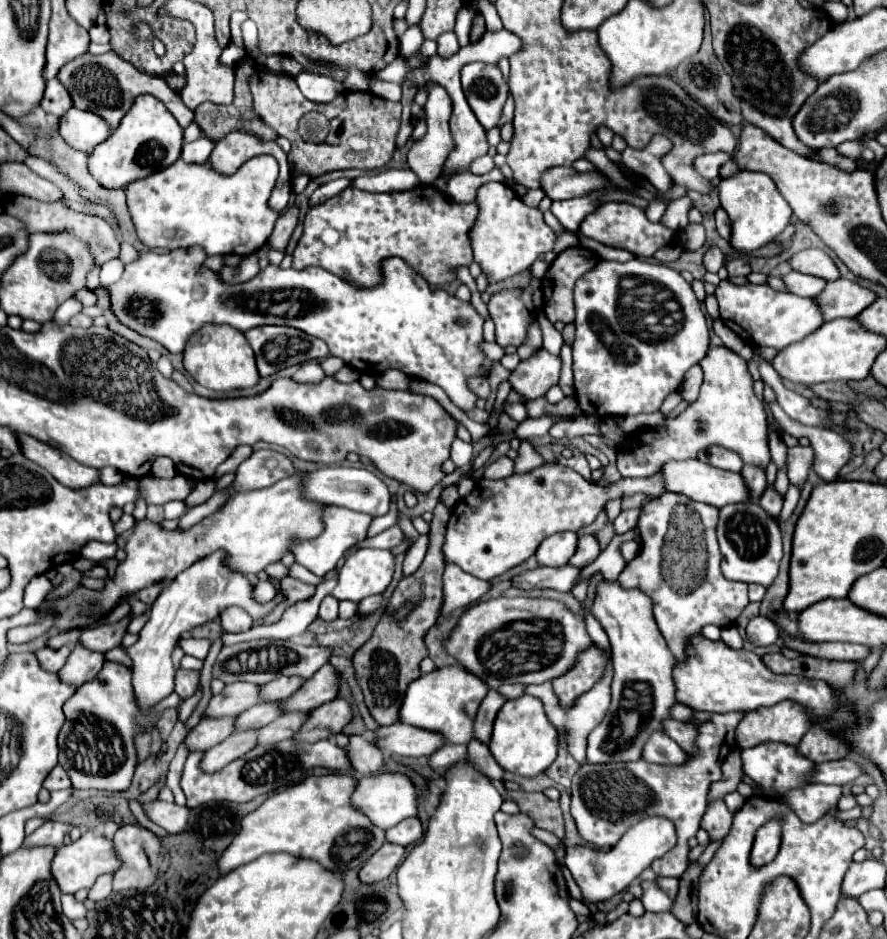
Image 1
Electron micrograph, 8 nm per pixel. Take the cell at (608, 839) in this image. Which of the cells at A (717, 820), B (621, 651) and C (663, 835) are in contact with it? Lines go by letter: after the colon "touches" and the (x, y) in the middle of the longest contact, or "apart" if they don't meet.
A: touches (703, 815)
B: touches (613, 762)
C: touches (633, 825)

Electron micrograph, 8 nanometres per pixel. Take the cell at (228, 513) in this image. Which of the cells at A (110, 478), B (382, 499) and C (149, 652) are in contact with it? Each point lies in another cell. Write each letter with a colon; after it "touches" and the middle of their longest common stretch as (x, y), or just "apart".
A: apart
B: touches (310, 498)
C: touches (206, 556)

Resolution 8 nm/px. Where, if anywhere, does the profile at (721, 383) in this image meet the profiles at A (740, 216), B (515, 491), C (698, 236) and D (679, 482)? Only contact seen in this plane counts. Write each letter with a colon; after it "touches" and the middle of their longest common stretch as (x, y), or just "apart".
A: apart
B: touches (641, 477)
C: apart
D: touches (677, 460)

